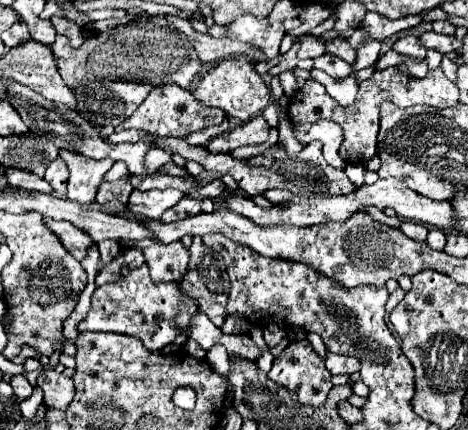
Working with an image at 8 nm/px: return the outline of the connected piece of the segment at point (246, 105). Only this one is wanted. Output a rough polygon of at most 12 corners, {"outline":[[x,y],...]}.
{"outline":[[231,56],[189,90],[247,122],[271,102],[255,62]]}

